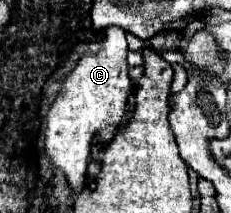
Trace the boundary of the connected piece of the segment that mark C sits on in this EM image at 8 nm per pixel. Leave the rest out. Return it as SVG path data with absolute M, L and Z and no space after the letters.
M107 27L105 39L101 41L103 49L99 53L85 53L77 67L63 81L63 91L55 99L47 115L47 131L45 131L45 155L51 165L57 167L71 191L79 195L85 187L95 189L95 181L89 177L87 167L91 163L91 147L93 143L107 145L111 137L115 137L115 129L119 129L125 111L127 99L131 93L131 79L127 75L127 41L125 31L121 27Z

